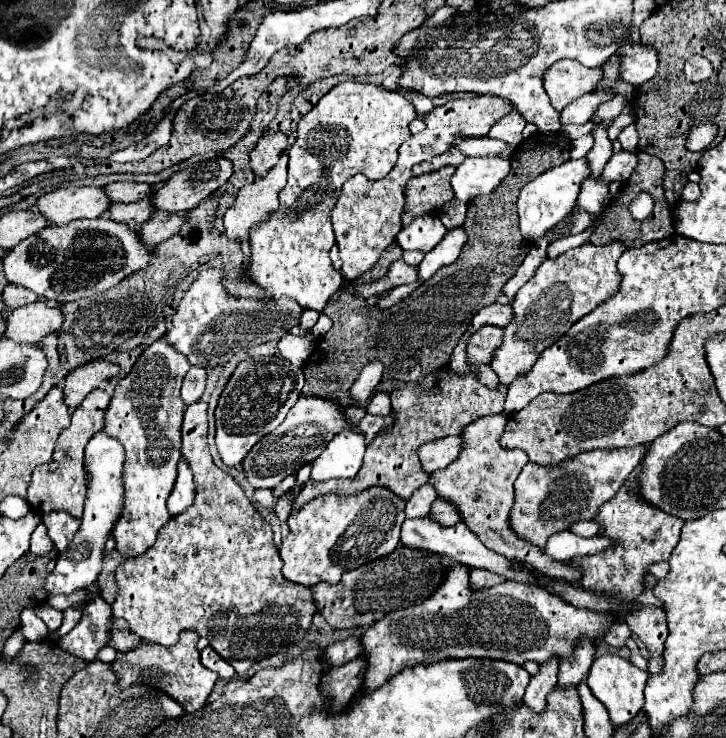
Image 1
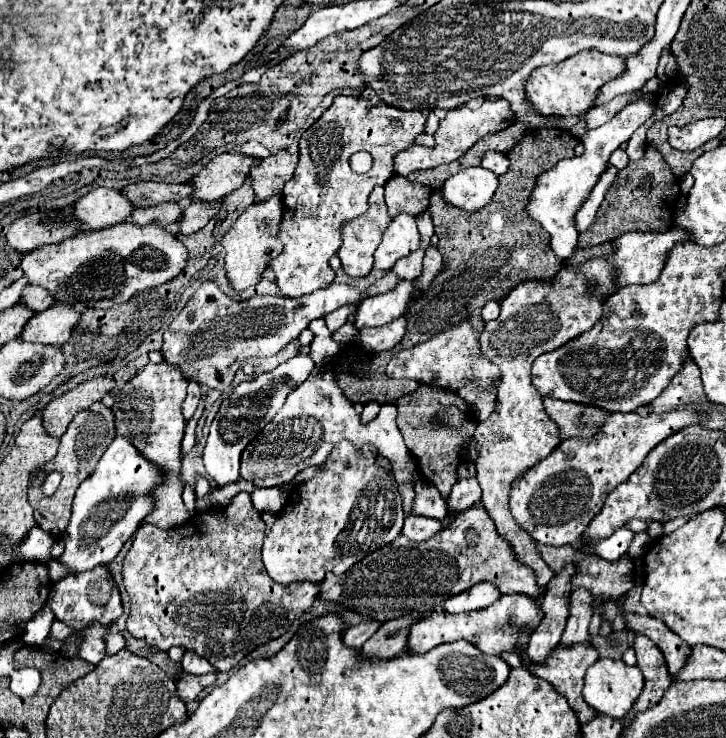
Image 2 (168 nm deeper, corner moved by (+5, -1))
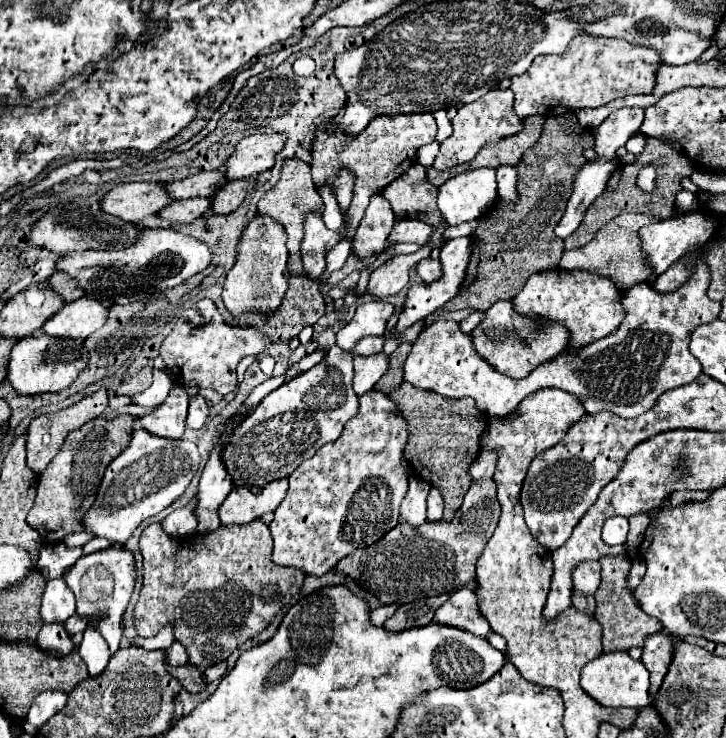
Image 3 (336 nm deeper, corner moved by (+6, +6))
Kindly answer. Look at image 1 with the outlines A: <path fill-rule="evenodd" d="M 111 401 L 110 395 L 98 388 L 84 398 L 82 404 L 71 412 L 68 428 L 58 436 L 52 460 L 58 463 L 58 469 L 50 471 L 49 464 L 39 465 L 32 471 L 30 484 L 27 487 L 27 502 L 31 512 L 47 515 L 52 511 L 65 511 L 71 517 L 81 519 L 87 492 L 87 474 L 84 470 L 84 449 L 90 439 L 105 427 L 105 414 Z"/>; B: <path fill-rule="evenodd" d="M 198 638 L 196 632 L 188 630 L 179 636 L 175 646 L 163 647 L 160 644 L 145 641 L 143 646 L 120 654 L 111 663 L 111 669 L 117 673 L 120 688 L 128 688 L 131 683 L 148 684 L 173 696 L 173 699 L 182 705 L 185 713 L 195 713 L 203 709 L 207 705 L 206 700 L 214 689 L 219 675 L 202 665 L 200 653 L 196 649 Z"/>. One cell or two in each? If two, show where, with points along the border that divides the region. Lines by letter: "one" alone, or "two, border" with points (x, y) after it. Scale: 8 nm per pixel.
A: one
B: one

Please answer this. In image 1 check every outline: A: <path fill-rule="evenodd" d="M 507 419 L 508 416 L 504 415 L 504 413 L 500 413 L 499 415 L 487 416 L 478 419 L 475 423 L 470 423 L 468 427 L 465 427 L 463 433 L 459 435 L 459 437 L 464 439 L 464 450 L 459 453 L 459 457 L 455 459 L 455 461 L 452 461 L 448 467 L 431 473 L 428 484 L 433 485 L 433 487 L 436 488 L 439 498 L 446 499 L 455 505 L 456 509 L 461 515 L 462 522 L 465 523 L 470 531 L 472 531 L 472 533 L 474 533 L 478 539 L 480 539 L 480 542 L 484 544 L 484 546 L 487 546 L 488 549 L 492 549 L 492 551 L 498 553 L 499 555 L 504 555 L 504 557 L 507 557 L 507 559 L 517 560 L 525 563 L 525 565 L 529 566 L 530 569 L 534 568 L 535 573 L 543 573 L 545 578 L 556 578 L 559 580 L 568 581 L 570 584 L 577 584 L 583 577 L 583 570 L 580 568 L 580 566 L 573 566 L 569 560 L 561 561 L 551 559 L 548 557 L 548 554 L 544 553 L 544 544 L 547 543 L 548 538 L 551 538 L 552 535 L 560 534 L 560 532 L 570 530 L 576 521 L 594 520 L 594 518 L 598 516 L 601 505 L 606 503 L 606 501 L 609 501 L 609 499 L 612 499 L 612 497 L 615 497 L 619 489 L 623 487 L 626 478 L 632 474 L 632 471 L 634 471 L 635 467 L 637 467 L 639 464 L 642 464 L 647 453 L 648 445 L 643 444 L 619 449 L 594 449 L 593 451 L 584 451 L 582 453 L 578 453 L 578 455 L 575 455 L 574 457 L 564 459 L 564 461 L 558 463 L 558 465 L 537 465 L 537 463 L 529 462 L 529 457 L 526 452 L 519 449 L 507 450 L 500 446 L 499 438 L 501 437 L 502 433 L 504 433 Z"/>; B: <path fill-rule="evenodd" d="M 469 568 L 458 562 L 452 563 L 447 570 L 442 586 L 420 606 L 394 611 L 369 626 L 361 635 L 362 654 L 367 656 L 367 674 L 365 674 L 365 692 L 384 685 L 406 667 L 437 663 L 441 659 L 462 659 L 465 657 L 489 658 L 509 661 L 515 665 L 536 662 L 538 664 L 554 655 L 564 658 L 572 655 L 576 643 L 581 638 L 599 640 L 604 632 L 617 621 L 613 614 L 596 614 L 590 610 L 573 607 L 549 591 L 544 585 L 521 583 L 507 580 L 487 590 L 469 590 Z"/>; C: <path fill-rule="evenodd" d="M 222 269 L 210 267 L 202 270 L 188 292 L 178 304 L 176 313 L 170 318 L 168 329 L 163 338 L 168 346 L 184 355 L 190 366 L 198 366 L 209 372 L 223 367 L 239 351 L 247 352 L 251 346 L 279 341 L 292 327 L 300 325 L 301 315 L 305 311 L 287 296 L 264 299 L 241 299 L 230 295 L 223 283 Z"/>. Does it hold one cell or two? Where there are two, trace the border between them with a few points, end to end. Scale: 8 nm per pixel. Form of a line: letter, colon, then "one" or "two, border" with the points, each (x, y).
A: two, border (529, 462), (516, 477), (514, 500), (510, 509), (510, 525), (517, 534), (542, 548)
B: one
C: one

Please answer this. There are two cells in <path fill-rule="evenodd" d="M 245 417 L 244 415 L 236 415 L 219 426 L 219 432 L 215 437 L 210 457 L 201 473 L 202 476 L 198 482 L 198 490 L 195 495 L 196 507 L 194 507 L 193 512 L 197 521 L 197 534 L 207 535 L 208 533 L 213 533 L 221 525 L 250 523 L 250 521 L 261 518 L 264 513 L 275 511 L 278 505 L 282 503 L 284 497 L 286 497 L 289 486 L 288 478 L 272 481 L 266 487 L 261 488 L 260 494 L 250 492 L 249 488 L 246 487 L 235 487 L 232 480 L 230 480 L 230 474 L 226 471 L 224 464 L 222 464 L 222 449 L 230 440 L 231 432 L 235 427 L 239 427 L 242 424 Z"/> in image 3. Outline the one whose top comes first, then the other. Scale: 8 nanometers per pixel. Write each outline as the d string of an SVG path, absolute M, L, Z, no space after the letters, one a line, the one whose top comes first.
M236 415L219 426L219 432L215 437L210 457L201 473L195 495L196 507L193 512L197 521L197 534L207 535L221 526L219 507L235 487L230 480L230 474L222 464L222 449L230 440L231 432L242 424L245 417Z
M288 478L272 481L266 487L261 488L260 494L250 492L246 487L234 487L232 492L226 497L224 503L219 507L219 517L221 525L246 524L261 518L264 513L272 513L282 503L288 491Z

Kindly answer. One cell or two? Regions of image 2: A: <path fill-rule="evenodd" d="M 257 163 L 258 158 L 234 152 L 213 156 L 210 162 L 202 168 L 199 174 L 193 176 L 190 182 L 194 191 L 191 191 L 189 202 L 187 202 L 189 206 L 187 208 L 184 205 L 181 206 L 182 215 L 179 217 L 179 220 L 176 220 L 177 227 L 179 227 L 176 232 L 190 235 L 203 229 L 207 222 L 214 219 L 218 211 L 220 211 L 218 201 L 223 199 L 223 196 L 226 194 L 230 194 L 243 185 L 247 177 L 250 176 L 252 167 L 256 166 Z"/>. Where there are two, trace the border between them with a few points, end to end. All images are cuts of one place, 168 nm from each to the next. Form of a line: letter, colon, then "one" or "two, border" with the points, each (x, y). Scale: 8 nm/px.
A: two, border (189, 201), (210, 200), (217, 202)

